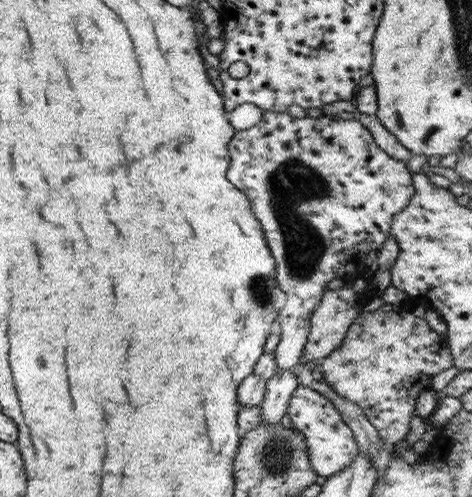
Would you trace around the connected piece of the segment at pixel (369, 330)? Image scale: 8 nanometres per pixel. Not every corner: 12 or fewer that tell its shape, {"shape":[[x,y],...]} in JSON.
{"shape":[[399,305],[360,311],[319,362],[385,446],[452,365]]}

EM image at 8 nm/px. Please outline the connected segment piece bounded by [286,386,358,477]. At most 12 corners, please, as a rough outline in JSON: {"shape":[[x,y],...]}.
{"shape":[[297,386],[286,414],[309,464],[331,476],[355,460],[353,434],[327,397]]}

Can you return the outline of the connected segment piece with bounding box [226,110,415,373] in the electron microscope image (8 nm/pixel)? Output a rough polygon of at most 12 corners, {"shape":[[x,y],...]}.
{"shape":[[355,119],[233,133],[295,369],[327,282],[364,272],[415,187]]}

